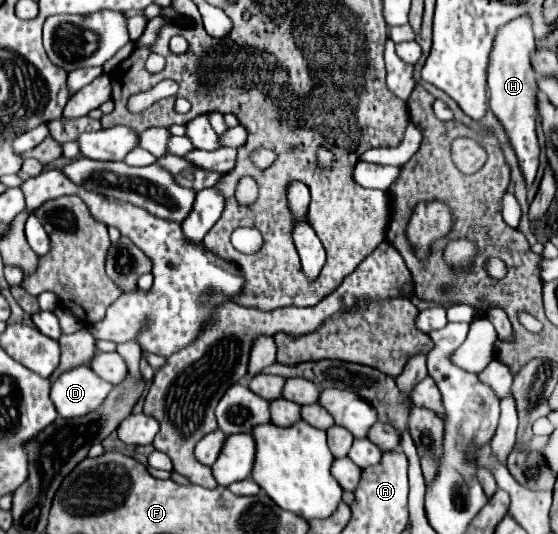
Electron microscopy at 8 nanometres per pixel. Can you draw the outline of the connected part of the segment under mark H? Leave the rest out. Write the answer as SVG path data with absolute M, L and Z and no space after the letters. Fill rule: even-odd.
M519 16L499 28L495 34L495 44L491 48L491 64L487 70L487 84L489 84L489 104L495 116L505 126L511 146L519 158L519 166L523 170L527 186L533 184L537 166L539 166L539 142L535 134L535 118L537 118L537 104L535 94L535 72L531 70L531 54L535 50L535 38L531 30L531 16Z

